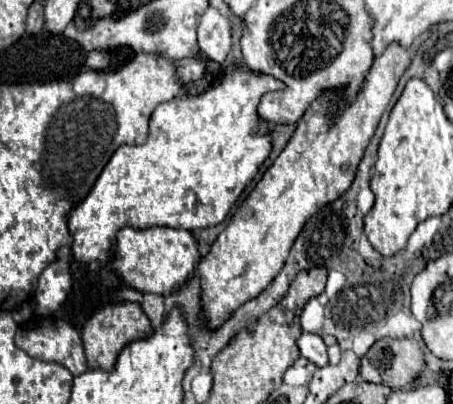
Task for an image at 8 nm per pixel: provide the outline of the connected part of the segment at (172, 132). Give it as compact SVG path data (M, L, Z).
M235 63L223 77L215 79L205 93L197 97L175 97L173 101L161 103L149 119L149 139L143 145L121 145L103 167L87 197L69 211L67 227L73 235L73 259L83 265L95 261L103 265L109 263L113 259L117 233L123 227L149 229L163 225L197 231L219 225L271 151L271 137L253 133L253 129L263 123L257 115L257 103L267 91L277 91L281 87L283 83L275 77L251 73L243 63Z

